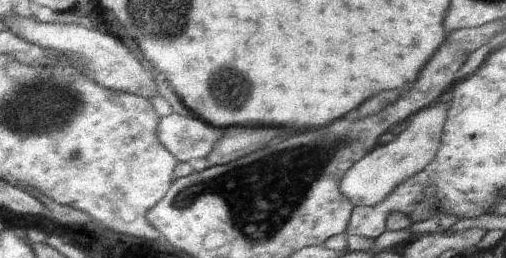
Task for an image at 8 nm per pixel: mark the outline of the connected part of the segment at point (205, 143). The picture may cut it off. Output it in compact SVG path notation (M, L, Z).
M173 112L159 118L156 134L165 149L179 161L191 161L207 157L224 134L224 129L217 128L199 117L185 117Z

